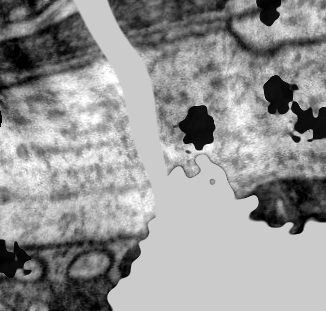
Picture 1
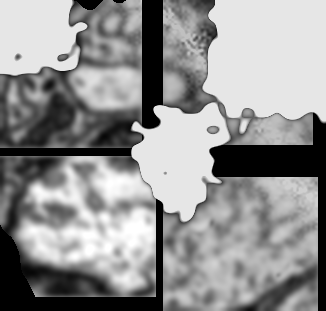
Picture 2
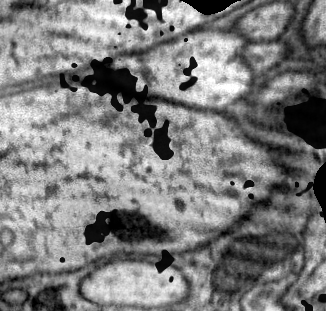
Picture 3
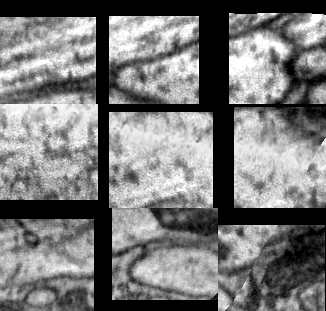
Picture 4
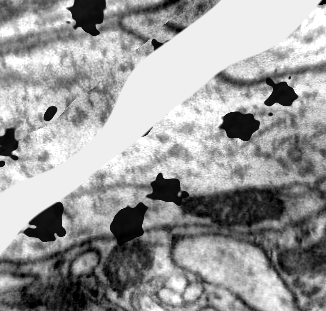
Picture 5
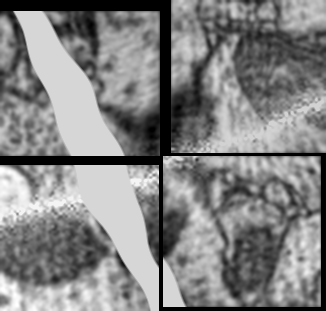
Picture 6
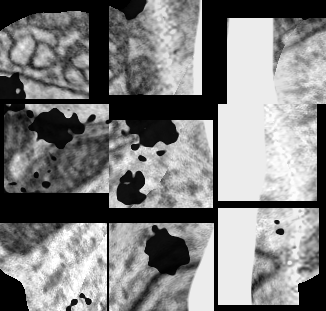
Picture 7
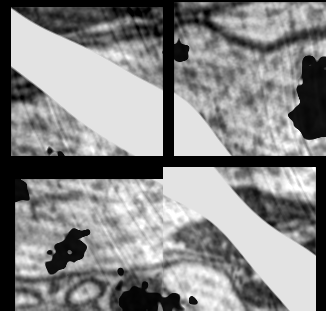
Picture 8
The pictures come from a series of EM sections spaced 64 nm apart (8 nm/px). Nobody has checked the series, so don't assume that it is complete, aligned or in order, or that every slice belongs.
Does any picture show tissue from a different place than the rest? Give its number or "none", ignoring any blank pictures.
6

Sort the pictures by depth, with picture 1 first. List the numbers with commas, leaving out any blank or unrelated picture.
1, 7, 8, 5, 2, 4, 3

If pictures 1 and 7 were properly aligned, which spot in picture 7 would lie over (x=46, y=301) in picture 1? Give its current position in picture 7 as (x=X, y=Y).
(x=183, y=6)

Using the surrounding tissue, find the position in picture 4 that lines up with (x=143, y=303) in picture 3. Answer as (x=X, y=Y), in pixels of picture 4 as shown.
(x=184, y=289)

